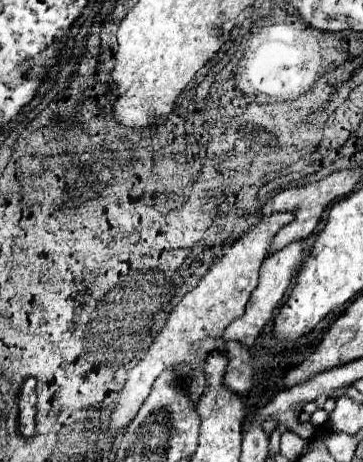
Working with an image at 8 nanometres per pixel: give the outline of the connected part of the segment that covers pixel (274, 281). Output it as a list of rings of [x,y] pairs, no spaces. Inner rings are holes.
[[[298,241],[298,243],[290,243],[288,247],[284,247],[282,251],[278,251],[276,255],[268,257],[262,263],[262,267],[260,267],[260,283],[254,289],[254,293],[252,293],[252,297],[250,297],[250,301],[246,305],[246,313],[226,327],[226,331],[224,331],[224,339],[226,341],[238,341],[244,347],[250,347],[256,341],[256,337],[262,331],[262,327],[272,319],[274,309],[278,307],[280,299],[284,297],[284,291],[288,289],[292,275],[302,265],[302,255],[304,255],[304,241]]]

